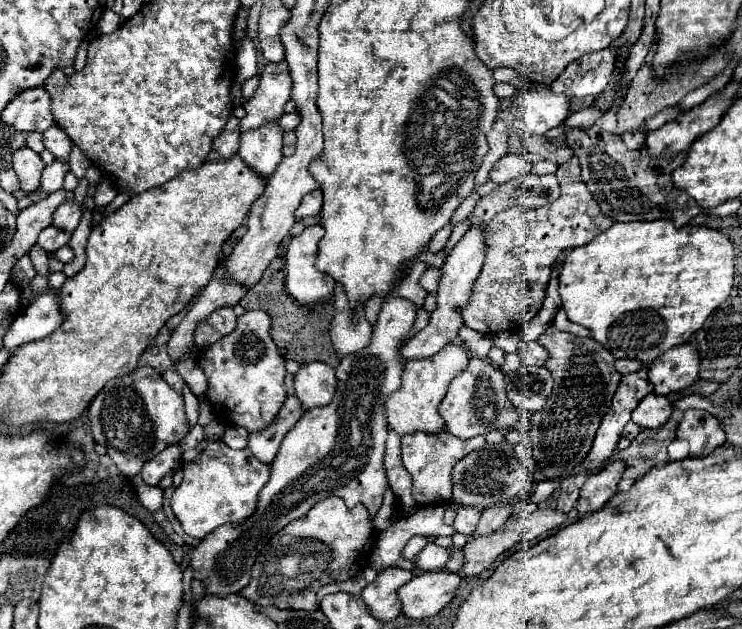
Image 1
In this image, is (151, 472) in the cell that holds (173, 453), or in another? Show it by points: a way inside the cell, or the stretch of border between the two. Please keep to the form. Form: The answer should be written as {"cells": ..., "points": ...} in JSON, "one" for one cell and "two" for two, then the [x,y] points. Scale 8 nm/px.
{"cells":"one","points":[[168,459],[158,471]]}

